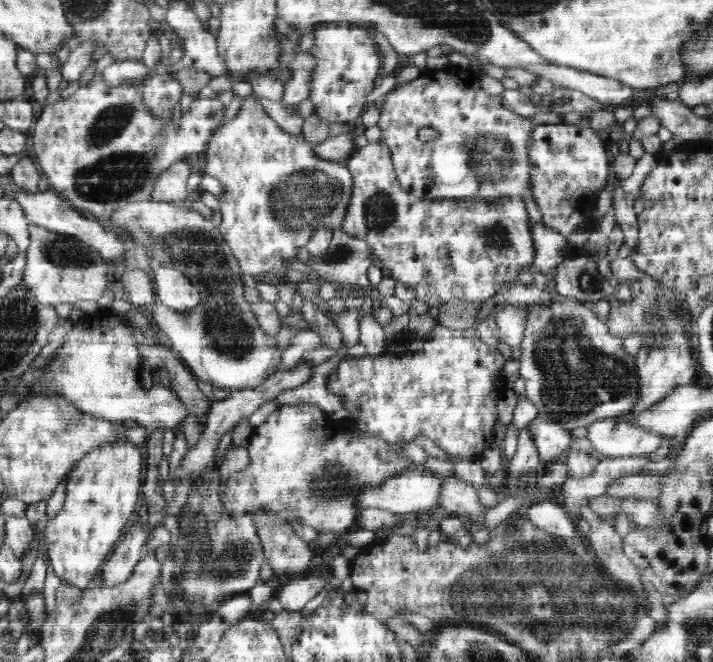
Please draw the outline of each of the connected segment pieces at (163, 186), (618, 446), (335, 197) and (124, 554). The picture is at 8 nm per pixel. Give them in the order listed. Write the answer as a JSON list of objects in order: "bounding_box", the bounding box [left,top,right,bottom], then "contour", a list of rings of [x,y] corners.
[{"bounding_box":[151,157,195,203],"contour":[[[187,157],[175,162],[158,177],[151,199],[158,202],[186,203],[186,182],[195,166],[195,161]]]},{"bounding_box":[585,417,665,458],"contour":[[[615,417],[597,420],[585,427],[585,437],[594,450],[608,458],[650,455],[650,452],[656,452],[665,438]]]},{"bounding_box":[200,99,353,313],"contour":[[[244,99],[240,112],[213,134],[205,154],[206,164],[200,169],[202,174],[217,178],[225,186],[223,197],[218,199],[222,214],[219,231],[238,260],[242,273],[252,276],[258,272],[274,273],[281,281],[280,299],[290,306],[292,313],[300,312],[304,299],[298,295],[296,284],[288,283],[284,274],[292,258],[296,258],[296,250],[308,244],[316,230],[326,228],[336,232],[344,224],[353,194],[353,175],[349,167],[345,161],[334,162],[318,158],[316,152],[312,154],[304,138],[288,136],[254,99]]]},{"bounding_box":[100,517,149,586],"contour":[[[138,517],[133,524],[101,566],[100,584],[116,586],[120,582],[126,582],[140,559],[145,555],[144,542],[149,537],[149,531],[142,528]]]}]

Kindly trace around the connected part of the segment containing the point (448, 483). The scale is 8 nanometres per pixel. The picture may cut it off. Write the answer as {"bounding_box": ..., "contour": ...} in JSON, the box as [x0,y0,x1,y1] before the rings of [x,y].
{"bounding_box":[437,477,484,520],"contour":[[[449,477],[441,482],[437,506],[447,514],[464,515],[464,512],[484,520],[484,505],[480,503],[476,489],[469,481]]]}

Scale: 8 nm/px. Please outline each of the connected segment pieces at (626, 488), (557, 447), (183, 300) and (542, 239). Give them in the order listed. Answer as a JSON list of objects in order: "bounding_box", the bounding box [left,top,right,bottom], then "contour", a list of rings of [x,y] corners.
[{"bounding_box":[605,472,662,501],"contour":[[[644,472],[610,481],[605,493],[612,498],[640,498],[656,501],[662,496],[662,477]]]},{"bounding_box":[527,417,576,464],"contour":[[[538,417],[527,426],[527,429],[536,445],[539,460],[544,464],[556,462],[557,456],[576,440],[570,435],[570,429]]]},{"bounding_box":[153,266,201,315],"contour":[[[153,266],[156,279],[157,302],[186,315],[194,311],[201,303],[200,292],[190,280],[171,266]]]},{"bounding_box":[530,223,566,275],"contour":[[[531,223],[530,235],[535,247],[534,267],[543,275],[549,274],[565,260],[566,237],[538,223]]]}]

